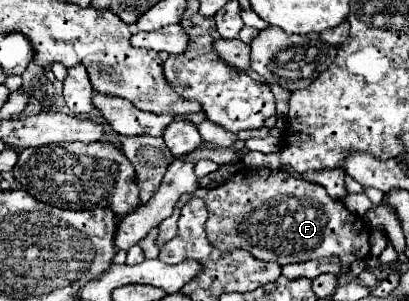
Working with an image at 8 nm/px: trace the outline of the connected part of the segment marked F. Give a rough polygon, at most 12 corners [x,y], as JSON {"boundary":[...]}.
{"boundary":[[268,168],[182,194],[218,250],[280,266],[370,254],[362,218],[322,186]]}

